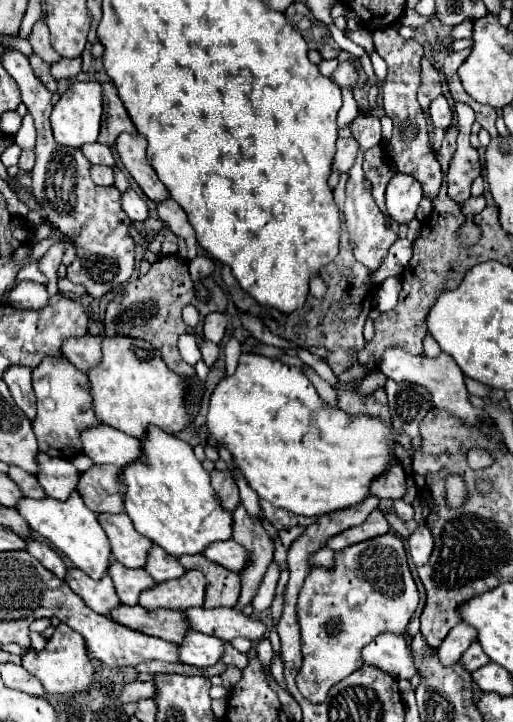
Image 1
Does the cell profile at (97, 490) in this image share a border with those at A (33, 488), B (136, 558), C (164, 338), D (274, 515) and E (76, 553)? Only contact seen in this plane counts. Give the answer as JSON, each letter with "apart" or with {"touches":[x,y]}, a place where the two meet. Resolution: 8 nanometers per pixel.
{"A":"apart","B":{"touches":[109,513]},"C":"apart","D":"apart","E":{"touches":[84,502]}}

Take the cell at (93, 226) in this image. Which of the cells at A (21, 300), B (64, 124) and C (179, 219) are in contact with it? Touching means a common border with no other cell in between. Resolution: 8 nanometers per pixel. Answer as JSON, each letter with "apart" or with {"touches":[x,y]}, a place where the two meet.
{"A":"apart","B":{"touches":[53,135]},"C":"apart"}

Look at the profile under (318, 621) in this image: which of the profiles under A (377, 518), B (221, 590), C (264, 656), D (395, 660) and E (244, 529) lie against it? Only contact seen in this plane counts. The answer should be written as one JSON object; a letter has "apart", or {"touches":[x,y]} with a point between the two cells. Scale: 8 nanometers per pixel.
{"A":{"touches":[362,541]},"B":"apart","C":"apart","D":{"touches":[374,638]},"E":"apart"}

